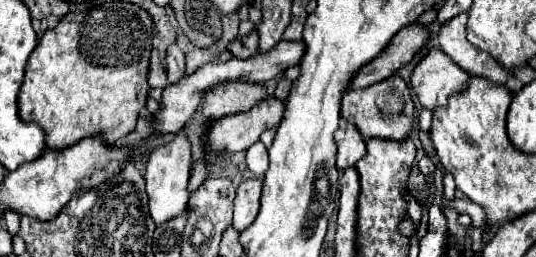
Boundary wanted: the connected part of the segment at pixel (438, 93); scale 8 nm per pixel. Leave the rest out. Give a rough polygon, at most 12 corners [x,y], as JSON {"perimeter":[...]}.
{"perimeter":[[441,48],[417,64],[411,84],[423,108],[447,106],[469,74]]}

